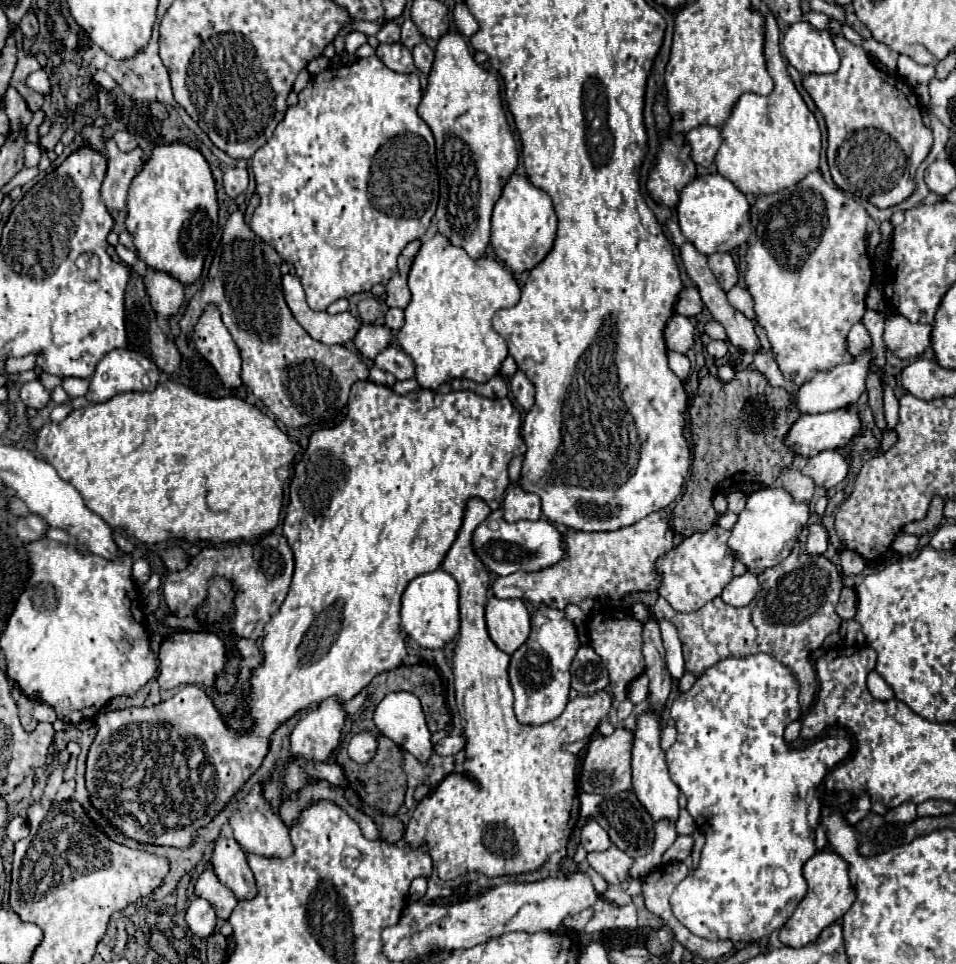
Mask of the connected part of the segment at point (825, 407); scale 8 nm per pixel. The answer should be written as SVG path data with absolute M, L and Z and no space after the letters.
M867 348L863 354L855 356L855 360L851 364L841 364L829 372L819 372L813 380L805 382L793 394L793 402L789 406L797 408L801 414L819 414L819 412L843 408L847 404L855 404L859 400L859 396L865 392L865 378L869 374L871 360L873 360L873 354L871 354L871 348Z

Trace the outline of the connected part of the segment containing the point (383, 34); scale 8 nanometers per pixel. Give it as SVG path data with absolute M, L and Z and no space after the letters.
M385 22L377 34L377 40L379 42L399 42L399 34L401 34L401 28L395 22Z

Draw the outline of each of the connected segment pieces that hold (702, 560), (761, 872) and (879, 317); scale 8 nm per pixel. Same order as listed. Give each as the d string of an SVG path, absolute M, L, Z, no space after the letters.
M713 526L707 532L695 532L683 538L679 546L665 552L655 564L655 570L661 574L661 584L657 588L659 596L663 596L677 612L695 612L717 598L733 578L731 568L735 556L727 548L727 538L729 530Z
M755 654L721 660L671 706L671 716L677 724L677 744L667 750L669 774L687 796L687 810L707 838L697 870L689 872L671 894L673 914L695 936L759 942L779 930L807 894L801 870L817 852L815 828L821 822L817 786L831 768L851 754L851 736L834 726L803 750L791 750L783 740L783 730L801 716L797 694L799 684L789 668L769 654Z
M867 310L863 316L863 324L869 328L869 334L873 338L873 346L883 346L883 326L885 326L885 318L881 312L877 310Z

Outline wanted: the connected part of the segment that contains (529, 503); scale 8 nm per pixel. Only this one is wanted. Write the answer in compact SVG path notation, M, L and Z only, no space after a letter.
M513 486L503 500L503 518L507 522L539 520L541 518L541 500L539 500L539 496L527 494L519 486Z

